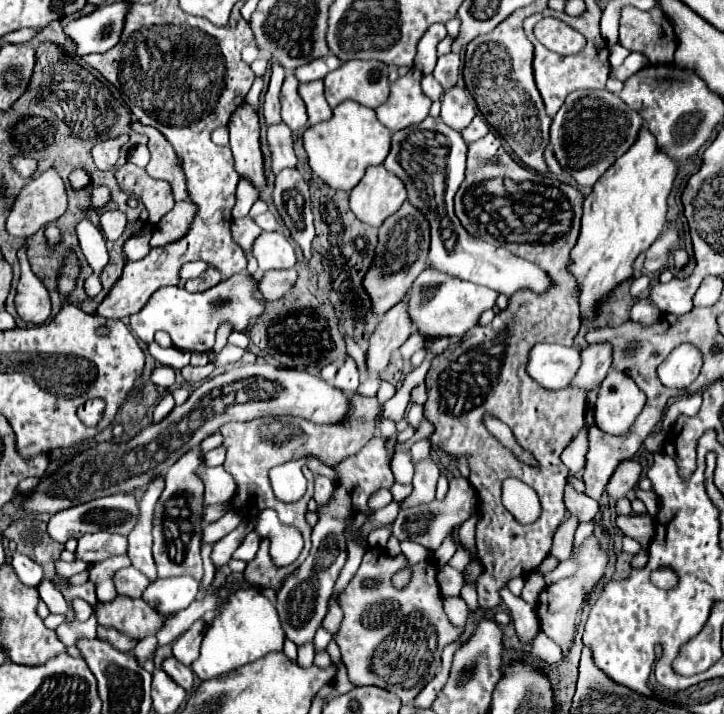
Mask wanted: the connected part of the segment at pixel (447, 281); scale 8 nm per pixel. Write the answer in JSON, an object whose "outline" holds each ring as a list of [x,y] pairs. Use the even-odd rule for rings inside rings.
{"outline":[[[427,266],[417,276],[403,302],[407,306],[411,322],[417,326],[417,332],[423,338],[441,338],[441,336],[463,336],[477,324],[483,310],[493,308],[495,298],[497,298],[495,290],[475,286],[473,282],[463,282],[461,278],[451,278],[449,274],[439,274],[439,270]]]}

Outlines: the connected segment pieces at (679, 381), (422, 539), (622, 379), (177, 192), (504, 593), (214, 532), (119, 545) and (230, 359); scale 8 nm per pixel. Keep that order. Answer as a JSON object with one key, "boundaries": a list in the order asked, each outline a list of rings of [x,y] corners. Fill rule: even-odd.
{"boundaries":[[[[692,344],[676,347],[658,367],[661,382],[669,388],[687,388],[701,370],[702,355]]],[[[455,476],[449,482],[449,490],[447,490],[447,496],[443,500],[433,500],[429,504],[419,504],[419,506],[401,510],[397,520],[393,522],[393,536],[397,540],[413,540],[413,542],[425,546],[427,550],[435,552],[443,544],[443,540],[449,534],[453,534],[475,512],[477,494],[475,492],[461,492],[461,490],[471,490],[471,486],[469,486],[467,478]]],[[[609,370],[595,402],[595,422],[611,434],[625,434],[645,404],[645,394],[627,374]]],[[[133,122],[133,130],[149,136],[147,146],[149,146],[149,152],[151,152],[151,162],[145,168],[147,174],[151,174],[151,178],[157,178],[157,180],[167,180],[173,188],[175,200],[187,200],[185,176],[179,168],[179,162],[177,162],[177,156],[175,156],[171,144],[163,138],[161,132],[157,132],[155,128],[143,126],[139,122]]],[[[507,588],[501,590],[501,598],[511,612],[511,620],[515,624],[515,632],[517,632],[519,642],[525,646],[531,646],[539,634],[539,622],[537,622],[535,606],[513,596]]],[[[229,510],[221,520],[211,522],[203,528],[203,542],[217,542],[223,536],[227,536],[239,522],[241,522],[243,515],[237,510]]],[[[99,532],[99,534],[85,534],[79,540],[75,554],[79,560],[83,560],[87,564],[95,564],[109,556],[125,554],[125,552],[127,552],[127,538],[117,536],[117,534]]],[[[227,344],[220,353],[216,354],[214,364],[216,367],[220,367],[237,362],[244,353],[244,349]]]]}

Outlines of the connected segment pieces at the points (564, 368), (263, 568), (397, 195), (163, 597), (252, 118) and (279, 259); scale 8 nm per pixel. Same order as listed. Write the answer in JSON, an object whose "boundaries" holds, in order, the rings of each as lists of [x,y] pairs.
{"boundaries":[[[[539,342],[531,348],[525,370],[539,386],[549,390],[559,390],[567,388],[579,364],[581,364],[579,350],[559,344]]],[[[261,542],[261,548],[259,548],[257,556],[247,564],[247,568],[243,572],[243,578],[245,578],[247,584],[251,584],[255,588],[273,588],[273,590],[277,590],[279,586],[283,586],[283,578],[287,578],[287,574],[291,574],[295,568],[301,566],[301,562],[309,554],[309,548],[303,548],[303,552],[295,560],[295,564],[291,564],[287,568],[277,568],[271,562],[269,546],[271,546],[271,542]]],[[[383,164],[369,166],[359,186],[349,194],[353,214],[375,228],[379,228],[387,216],[395,214],[405,200],[407,190],[403,182],[395,174],[389,174]]],[[[179,576],[149,584],[141,598],[159,614],[171,616],[177,610],[187,608],[195,600],[197,590],[199,590],[199,582],[195,582],[195,578]]],[[[243,104],[235,110],[229,120],[231,130],[231,152],[235,158],[235,170],[251,180],[251,184],[261,190],[265,186],[263,178],[263,156],[259,144],[259,118],[257,112]]],[[[261,232],[251,248],[261,270],[293,268],[297,258],[293,244],[281,232]]]]}

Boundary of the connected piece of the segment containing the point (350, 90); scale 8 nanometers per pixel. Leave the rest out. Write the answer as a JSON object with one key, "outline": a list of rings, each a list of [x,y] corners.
{"outline":[[[351,60],[343,62],[337,70],[325,78],[325,98],[331,106],[341,104],[343,100],[355,100],[367,108],[377,108],[389,98],[389,80],[387,66],[379,60]]]}

